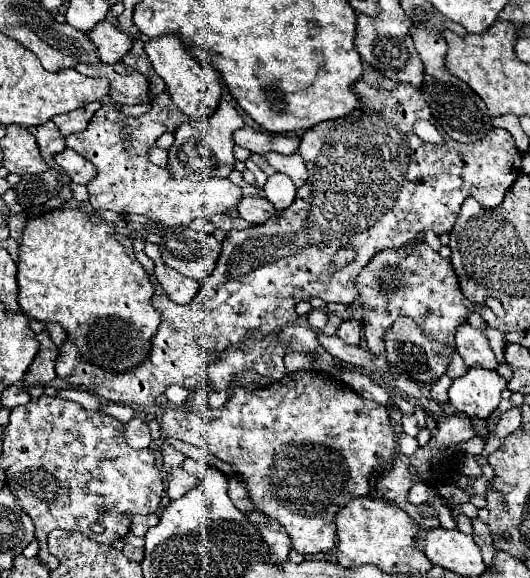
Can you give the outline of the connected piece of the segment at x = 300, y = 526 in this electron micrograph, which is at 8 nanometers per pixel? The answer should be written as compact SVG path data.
M296 371L258 391L238 387L220 409L202 407L192 413L166 409L162 415L162 433L196 445L232 465L246 483L248 497L256 511L278 521L300 555L326 553L336 545L336 513L352 499L370 493L372 473L388 467L396 453L396 433L388 411L376 401L362 399L342 381L320 371Z

